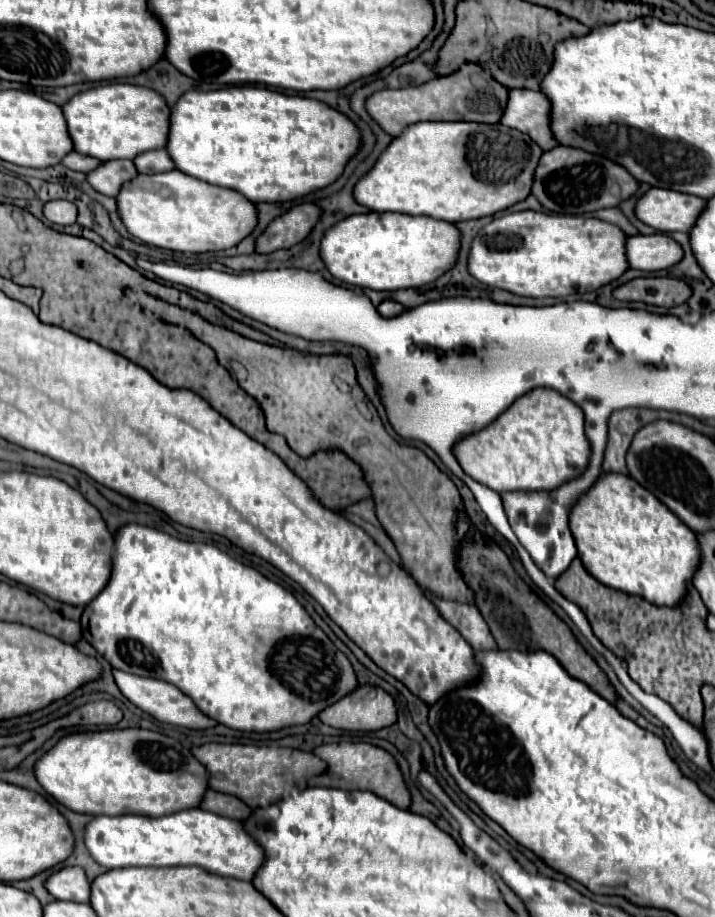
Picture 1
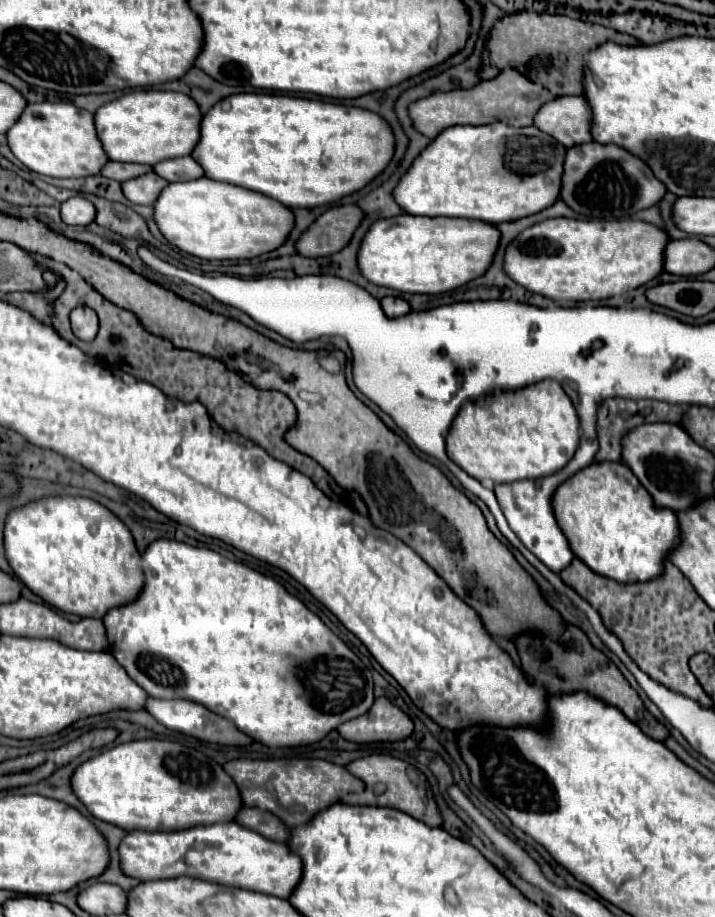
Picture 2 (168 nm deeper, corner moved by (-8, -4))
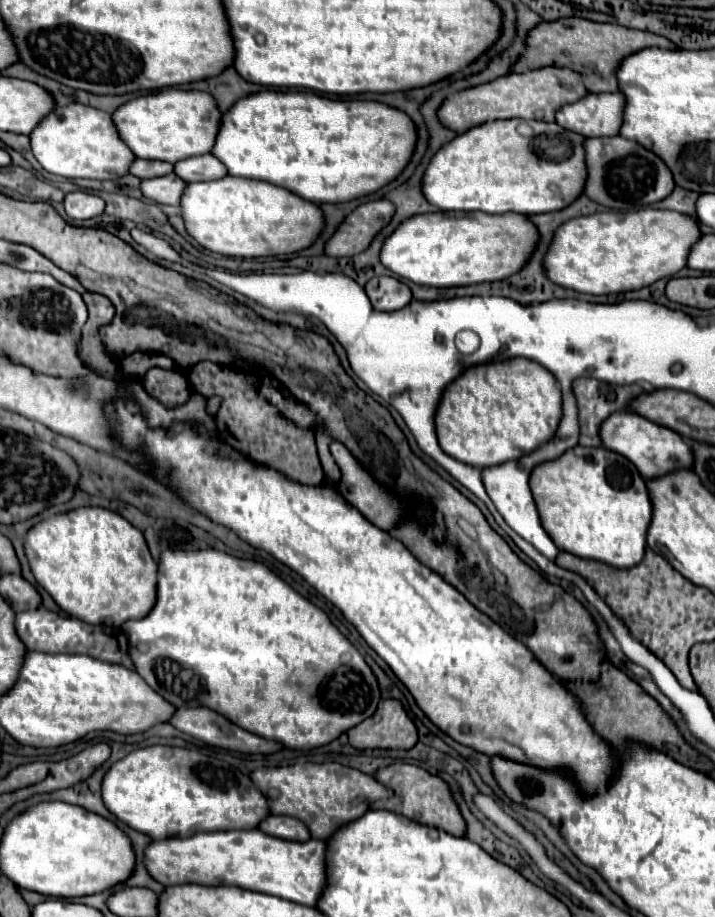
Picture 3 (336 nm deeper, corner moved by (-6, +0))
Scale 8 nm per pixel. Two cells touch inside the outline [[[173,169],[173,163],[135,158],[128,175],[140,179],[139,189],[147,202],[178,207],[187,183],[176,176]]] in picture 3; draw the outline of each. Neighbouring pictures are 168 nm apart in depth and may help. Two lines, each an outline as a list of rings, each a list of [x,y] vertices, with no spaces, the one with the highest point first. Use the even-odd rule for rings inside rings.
[[[135,158],[129,166],[128,175],[136,176],[140,180],[151,179],[173,173],[173,169],[173,163]]]
[[[174,173],[140,180],[139,189],[147,202],[158,205],[176,206],[180,203],[187,183]]]

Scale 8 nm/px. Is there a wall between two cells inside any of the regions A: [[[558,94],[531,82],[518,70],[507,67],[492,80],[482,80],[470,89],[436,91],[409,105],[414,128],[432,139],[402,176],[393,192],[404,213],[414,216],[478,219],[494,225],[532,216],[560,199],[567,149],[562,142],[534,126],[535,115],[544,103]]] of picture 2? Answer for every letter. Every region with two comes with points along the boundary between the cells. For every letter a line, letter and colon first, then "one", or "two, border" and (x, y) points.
A: two, border (533, 125), (514, 126), (501, 121), (479, 125), (458, 124), (446, 128), (432, 139)

